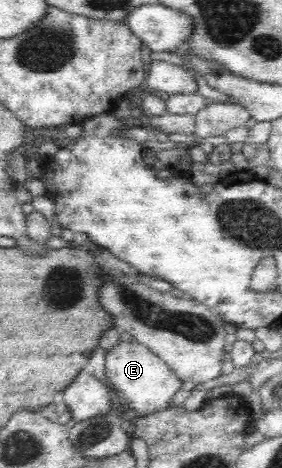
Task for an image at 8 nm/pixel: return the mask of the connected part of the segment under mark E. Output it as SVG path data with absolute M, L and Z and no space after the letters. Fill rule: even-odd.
M121 341L106 353L106 375L109 383L123 393L133 419L148 416L169 408L182 381L150 349L139 343Z

